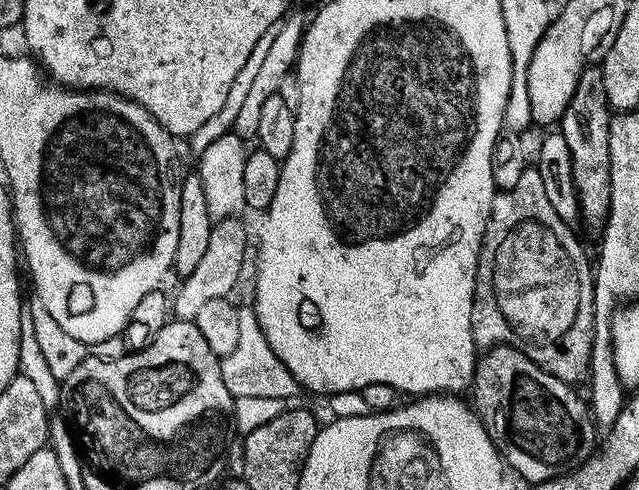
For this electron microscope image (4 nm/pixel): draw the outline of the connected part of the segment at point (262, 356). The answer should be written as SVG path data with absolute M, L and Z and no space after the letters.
M246 307L240 309L238 315L238 347L223 357L220 363L222 383L226 383L226 391L230 391L233 399L240 397L244 401L284 401L298 392L294 375L274 355L270 343L266 343L266 335L258 323L255 312Z

